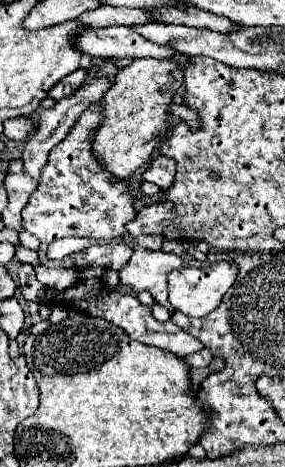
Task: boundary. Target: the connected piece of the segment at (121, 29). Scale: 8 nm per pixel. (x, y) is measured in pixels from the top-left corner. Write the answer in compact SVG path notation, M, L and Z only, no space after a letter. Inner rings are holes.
M107 26L107 28L85 28L75 38L75 46L89 56L101 58L171 58L177 54L169 46L153 44L139 36L129 26Z

